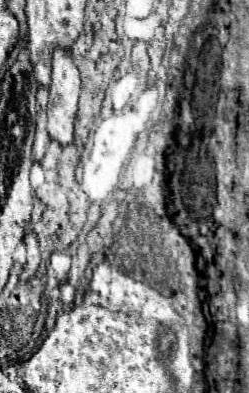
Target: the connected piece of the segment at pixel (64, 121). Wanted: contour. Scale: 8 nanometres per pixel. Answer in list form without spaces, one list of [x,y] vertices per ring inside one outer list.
[[[57,48],[53,54],[53,72],[49,84],[47,132],[59,144],[73,140],[73,122],[81,94],[81,76],[69,50]]]

